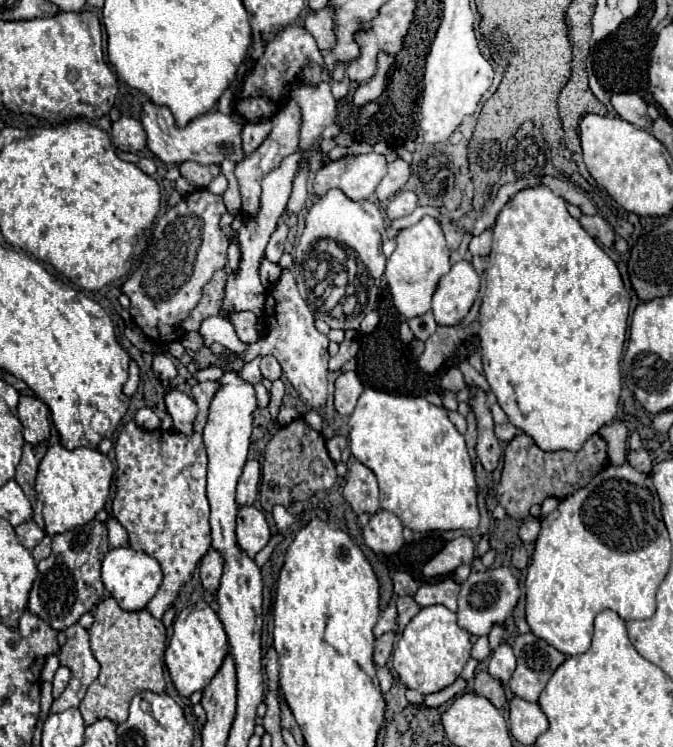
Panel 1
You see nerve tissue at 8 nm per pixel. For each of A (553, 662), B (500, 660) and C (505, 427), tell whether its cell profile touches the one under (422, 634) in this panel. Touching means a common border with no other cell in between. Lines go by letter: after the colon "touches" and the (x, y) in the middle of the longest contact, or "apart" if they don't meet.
A: apart
B: apart
C: apart

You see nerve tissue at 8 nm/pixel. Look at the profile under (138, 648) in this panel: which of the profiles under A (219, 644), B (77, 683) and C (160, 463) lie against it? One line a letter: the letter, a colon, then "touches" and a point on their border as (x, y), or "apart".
A: touches (162, 659)
B: touches (97, 661)
C: touches (151, 614)

